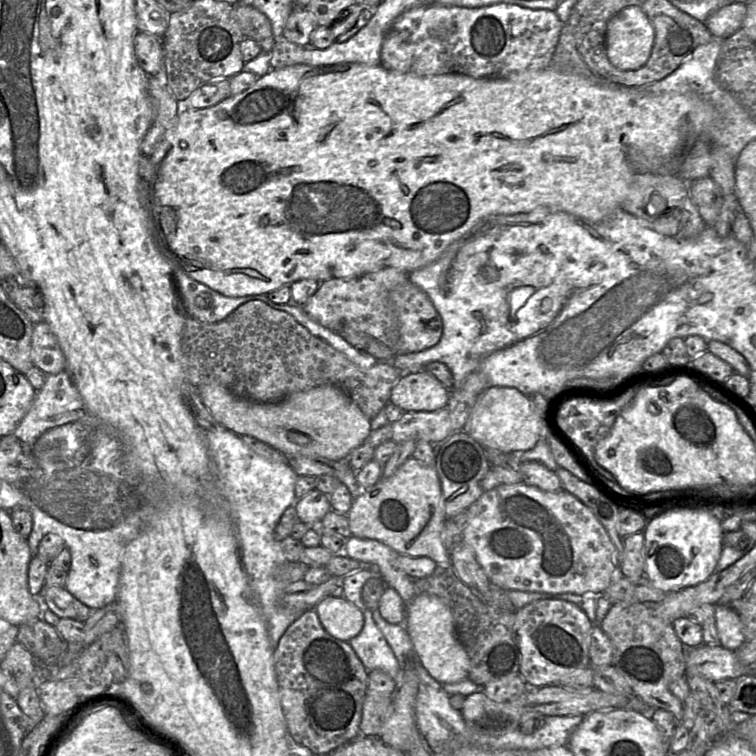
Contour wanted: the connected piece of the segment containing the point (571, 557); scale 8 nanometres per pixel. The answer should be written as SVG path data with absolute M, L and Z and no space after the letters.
M520 482L511 485L500 483L494 489L484 491L477 501L469 507L469 516L463 532L462 542L473 550L489 581L507 591L517 590L550 594L573 593L579 595L601 594L611 584L617 573L614 565L614 546L607 531L587 506L565 490L546 492L535 486Z

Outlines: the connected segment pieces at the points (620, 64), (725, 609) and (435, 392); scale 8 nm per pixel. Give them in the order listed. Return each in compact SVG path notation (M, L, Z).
M626 7L608 22L607 56L617 69L633 70L643 66L651 55L654 41L654 28L639 7Z
M718 602L715 606L715 621L720 646L736 652L746 641L744 625L734 608Z
M425 370L401 376L392 388L390 402L404 412L433 412L447 407L450 390Z

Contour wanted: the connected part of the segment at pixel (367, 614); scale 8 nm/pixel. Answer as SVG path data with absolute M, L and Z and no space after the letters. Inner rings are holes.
M364 611L361 632L348 641L367 671L382 670L396 679L401 668L391 647L373 619L373 611Z

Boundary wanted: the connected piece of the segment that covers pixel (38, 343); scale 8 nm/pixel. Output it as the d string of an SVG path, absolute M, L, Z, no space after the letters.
M46 322L34 326L31 353L34 365L47 374L58 374L67 368L57 337Z

